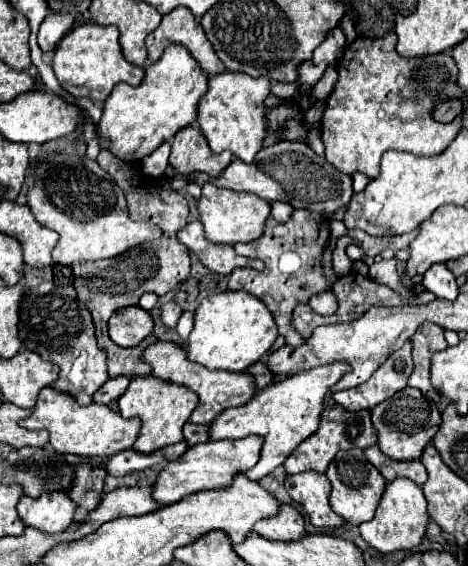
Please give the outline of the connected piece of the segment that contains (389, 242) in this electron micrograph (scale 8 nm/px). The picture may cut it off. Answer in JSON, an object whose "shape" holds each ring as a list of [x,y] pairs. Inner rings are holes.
{"shape":[[[415,228],[413,232],[409,234],[401,234],[401,236],[371,236],[363,230],[347,230],[347,236],[357,242],[365,254],[369,256],[377,256],[381,254],[385,248],[391,248],[391,250],[401,250],[401,248],[409,248],[409,244],[417,238],[419,234],[419,228]]]}

